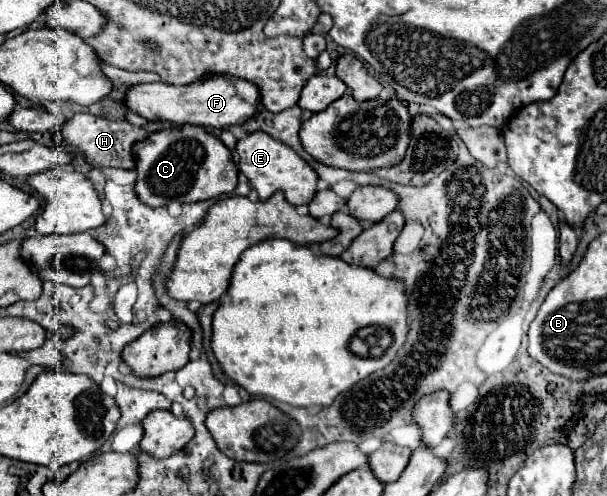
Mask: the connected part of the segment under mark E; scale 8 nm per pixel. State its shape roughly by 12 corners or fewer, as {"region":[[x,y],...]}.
{"region":[[266,132],[236,142],[238,170],[260,200],[302,206],[316,172]]}

